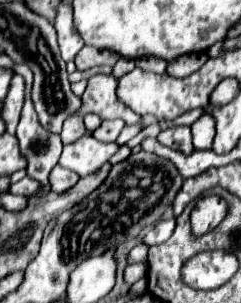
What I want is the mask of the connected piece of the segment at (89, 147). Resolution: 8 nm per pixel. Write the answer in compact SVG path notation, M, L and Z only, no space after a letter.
M84 136L78 142L64 146L64 152L60 156L60 166L74 170L80 178L94 174L100 170L102 164L106 164L114 154L118 146L96 142L92 136Z

